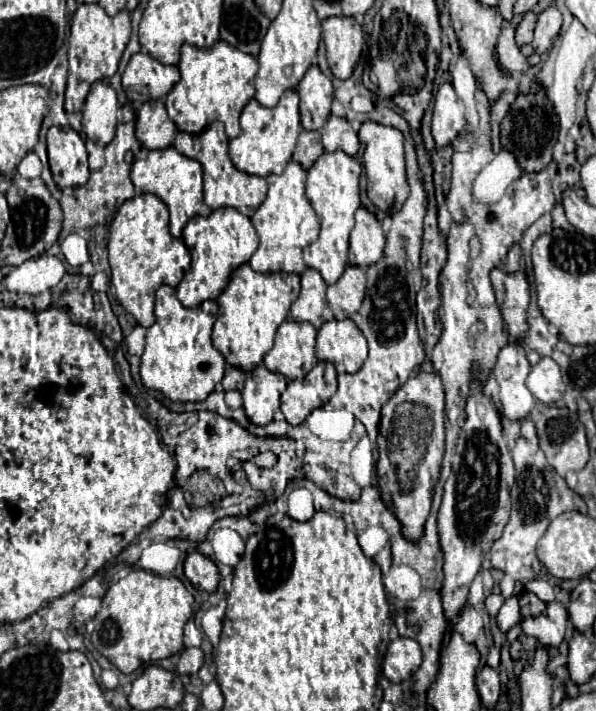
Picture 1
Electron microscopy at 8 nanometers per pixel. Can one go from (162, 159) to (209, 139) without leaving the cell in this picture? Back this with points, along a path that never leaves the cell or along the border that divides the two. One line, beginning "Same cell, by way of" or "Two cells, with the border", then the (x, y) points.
Two cells, with the border (173, 146), (180, 154), (192, 158), (192, 160), (197, 160), (202, 165), (204, 202), (213, 211)

